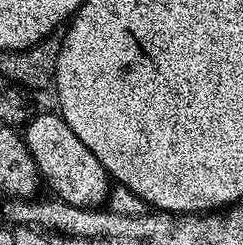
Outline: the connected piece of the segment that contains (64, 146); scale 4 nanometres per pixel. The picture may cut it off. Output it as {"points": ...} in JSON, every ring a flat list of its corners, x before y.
{"points":[[65,117,46,118,34,130,32,150,37,157,41,181,54,189,53,197,73,206,98,208,110,197,112,179,103,168,99,156,85,145]]}

